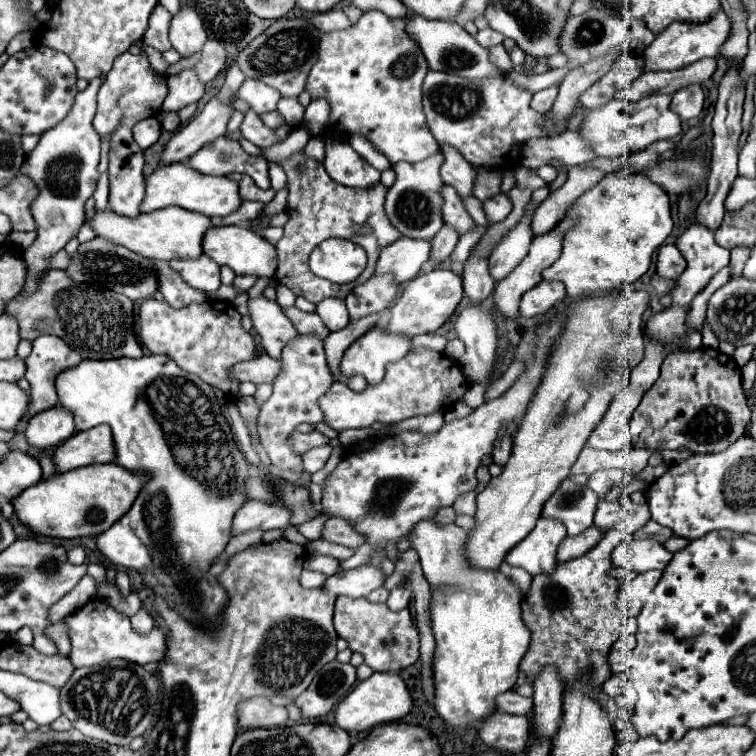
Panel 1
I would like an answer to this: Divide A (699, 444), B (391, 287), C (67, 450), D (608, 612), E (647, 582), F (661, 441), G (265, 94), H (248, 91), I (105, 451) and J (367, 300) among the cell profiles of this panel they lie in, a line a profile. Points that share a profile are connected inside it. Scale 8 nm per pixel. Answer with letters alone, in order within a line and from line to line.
A F
B J
C I
D
E
G H

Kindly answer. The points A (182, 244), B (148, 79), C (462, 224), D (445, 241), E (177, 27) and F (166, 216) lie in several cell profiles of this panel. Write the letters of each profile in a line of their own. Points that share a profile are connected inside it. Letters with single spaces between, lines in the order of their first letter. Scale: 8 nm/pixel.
A F
B
C
D
E

